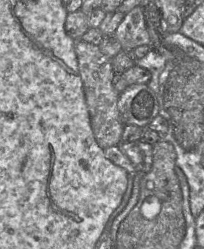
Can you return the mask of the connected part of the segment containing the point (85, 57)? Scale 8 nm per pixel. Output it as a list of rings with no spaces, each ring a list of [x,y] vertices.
[[[83,40],[75,41],[79,75],[83,83],[83,92],[90,117],[90,125],[95,140],[102,149],[121,143],[124,124],[118,110],[119,93],[113,86],[114,70],[111,58],[103,54],[97,45]]]

